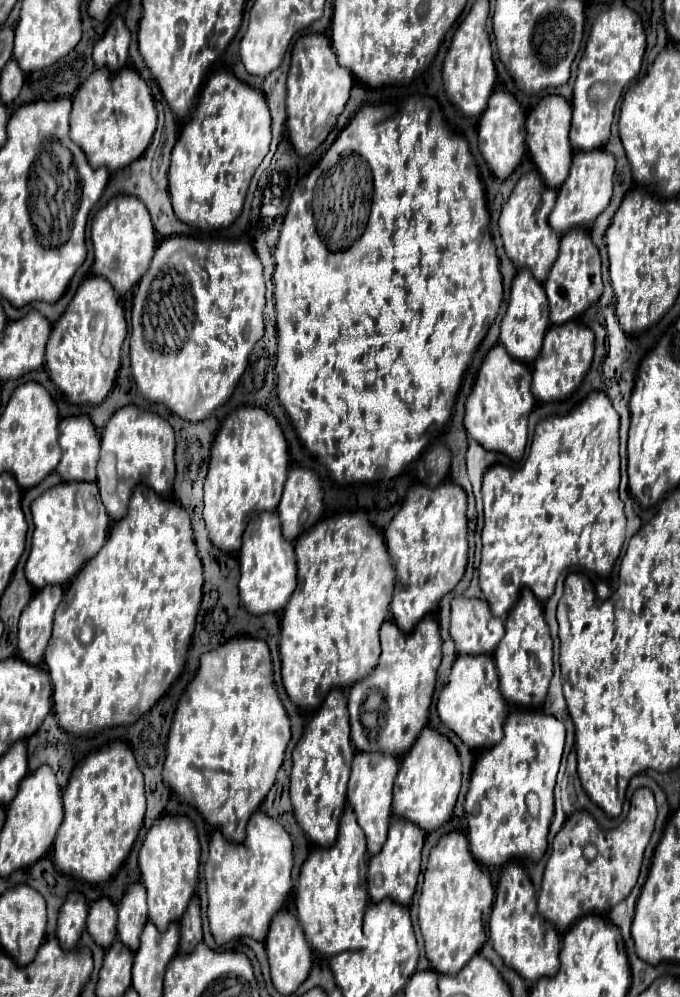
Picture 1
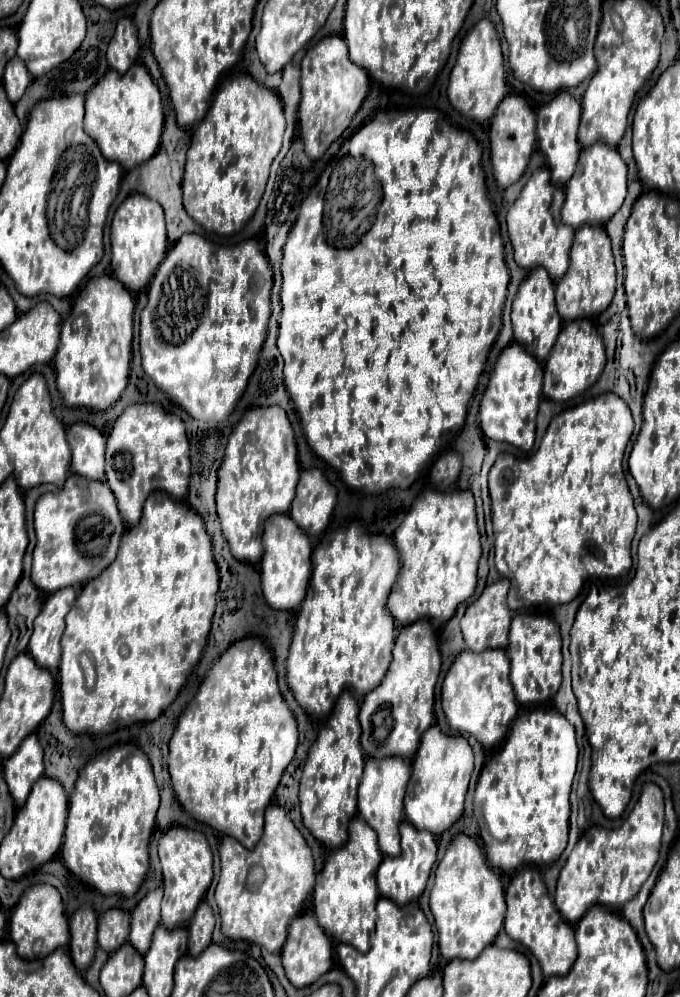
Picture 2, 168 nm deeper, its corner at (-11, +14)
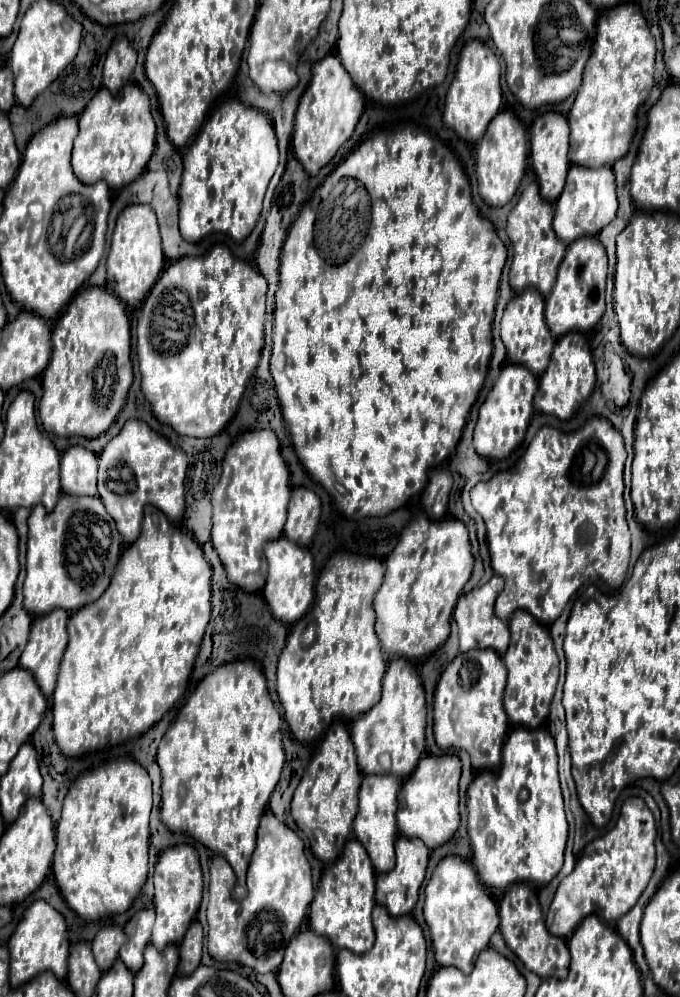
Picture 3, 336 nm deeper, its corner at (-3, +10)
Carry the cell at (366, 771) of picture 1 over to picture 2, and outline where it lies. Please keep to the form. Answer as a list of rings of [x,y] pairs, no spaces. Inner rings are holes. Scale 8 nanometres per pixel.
[[[399,758],[373,760],[365,762],[363,778],[359,782],[359,816],[377,832],[379,848],[385,856],[399,856],[399,824],[403,820],[403,798],[407,782],[411,776],[411,766]]]

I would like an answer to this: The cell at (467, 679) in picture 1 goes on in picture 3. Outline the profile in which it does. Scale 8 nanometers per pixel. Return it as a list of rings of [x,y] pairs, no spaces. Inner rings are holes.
[[[475,650],[459,654],[443,672],[435,688],[433,700],[433,724],[435,724],[435,740],[441,748],[461,748],[467,750],[471,756],[471,764],[475,770],[479,768],[497,768],[501,760],[503,740],[509,730],[509,720],[503,710],[503,688],[507,680],[507,670],[503,668],[503,658],[495,650]]]

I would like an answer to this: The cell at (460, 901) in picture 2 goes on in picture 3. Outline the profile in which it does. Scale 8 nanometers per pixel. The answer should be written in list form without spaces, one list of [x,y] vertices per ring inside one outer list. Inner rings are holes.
[[[445,856],[433,870],[433,876],[425,888],[423,914],[431,930],[437,964],[455,966],[463,974],[471,974],[479,952],[489,946],[489,940],[499,926],[495,902],[479,882],[475,868],[459,856]]]

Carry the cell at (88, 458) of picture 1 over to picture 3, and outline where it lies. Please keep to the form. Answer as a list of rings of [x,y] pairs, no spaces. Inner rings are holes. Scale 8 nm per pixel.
[[[71,446],[61,458],[61,488],[73,496],[95,496],[97,494],[97,454],[83,448]]]

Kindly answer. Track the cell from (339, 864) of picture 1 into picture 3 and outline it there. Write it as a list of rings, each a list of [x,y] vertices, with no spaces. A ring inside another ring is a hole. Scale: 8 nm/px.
[[[351,838],[347,840],[343,854],[335,864],[331,864],[317,886],[315,898],[311,902],[309,922],[311,928],[325,936],[335,948],[347,948],[355,954],[363,954],[371,948],[375,934],[371,924],[371,910],[375,906],[375,868],[371,864],[371,858],[365,850],[365,846]]]

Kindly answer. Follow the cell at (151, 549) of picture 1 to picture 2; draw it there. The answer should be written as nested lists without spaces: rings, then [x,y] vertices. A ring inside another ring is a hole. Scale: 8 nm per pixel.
[[[151,492],[141,522],[123,534],[115,562],[103,576],[81,588],[75,606],[67,614],[59,668],[63,722],[67,730],[73,734],[109,734],[135,722],[155,720],[177,698],[203,654],[217,590],[219,572],[201,516],[187,502],[173,500],[167,492]]]

